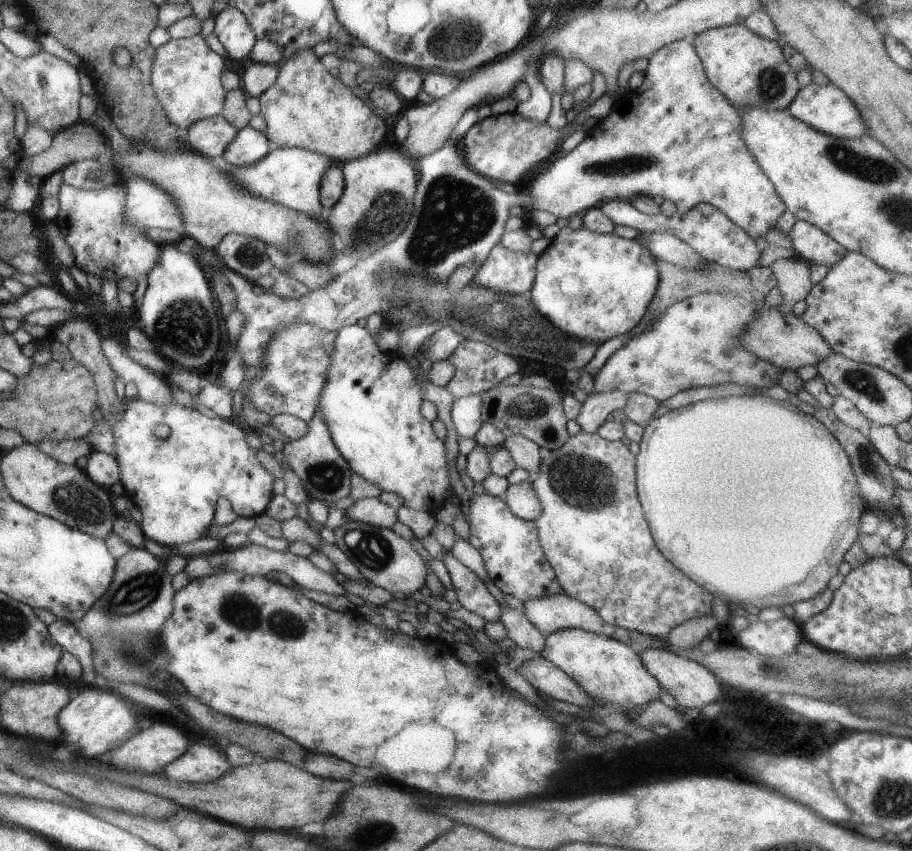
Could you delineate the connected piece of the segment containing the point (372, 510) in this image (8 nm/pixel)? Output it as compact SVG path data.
M377 497L356 500L345 511L347 520L374 527L390 529L397 521L395 510L380 502Z

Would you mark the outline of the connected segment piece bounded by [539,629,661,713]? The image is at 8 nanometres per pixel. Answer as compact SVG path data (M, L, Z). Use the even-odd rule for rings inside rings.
M581 629L558 630L544 635L544 647L539 653L570 676L599 705L616 705L623 713L633 708L641 712L649 703L659 700L661 687L645 670L639 655L607 634L596 635Z

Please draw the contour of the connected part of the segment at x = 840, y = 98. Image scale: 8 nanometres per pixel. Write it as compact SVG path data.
M813 82L802 86L793 100L788 104L786 111L793 118L808 124L817 132L840 139L860 139L871 136L869 127L861 118L860 112L853 101L834 84L817 85Z

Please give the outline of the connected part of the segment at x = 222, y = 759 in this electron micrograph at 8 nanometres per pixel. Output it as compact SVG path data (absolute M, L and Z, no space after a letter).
M191 743L181 756L168 762L161 774L181 783L208 783L219 779L227 771L230 764L217 745L204 746Z

